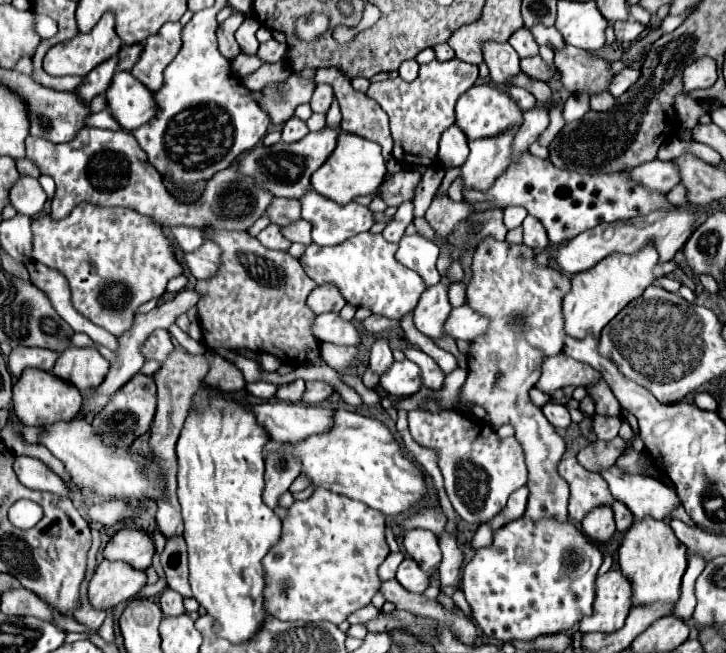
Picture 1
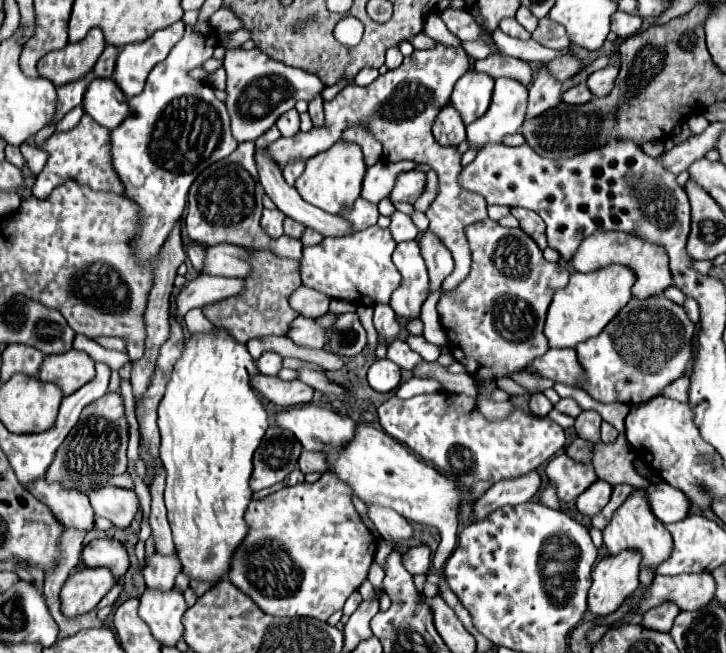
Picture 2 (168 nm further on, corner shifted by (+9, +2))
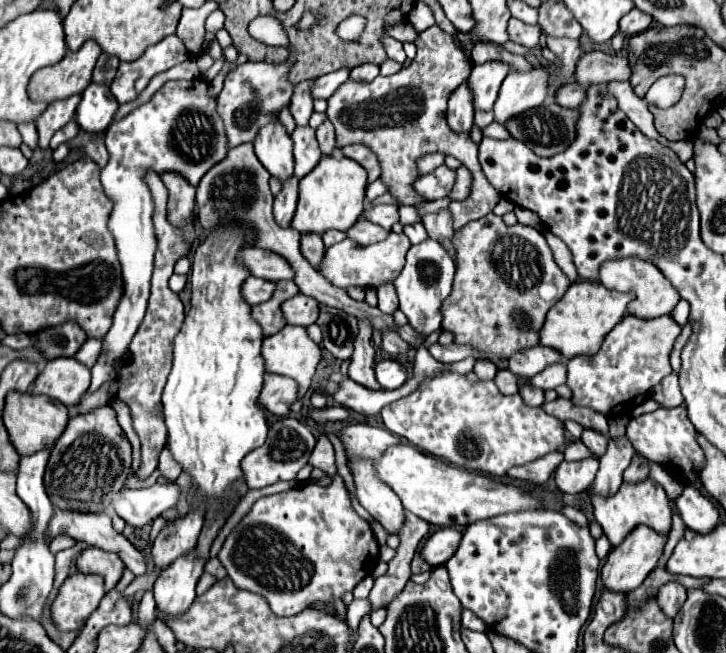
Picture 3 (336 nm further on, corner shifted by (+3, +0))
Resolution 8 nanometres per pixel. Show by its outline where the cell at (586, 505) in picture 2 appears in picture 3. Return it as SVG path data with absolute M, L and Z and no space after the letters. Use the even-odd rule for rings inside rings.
M610 438L606 454L600 458L600 470L594 484L590 486L590 496L612 496L622 486L622 472L630 466L634 456L632 444L622 438Z

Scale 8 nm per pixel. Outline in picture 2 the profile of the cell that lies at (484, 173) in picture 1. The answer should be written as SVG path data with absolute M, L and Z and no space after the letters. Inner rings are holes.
M498 78L490 108L484 116L472 122L468 130L470 148L480 148L488 142L502 142L506 134L520 130L526 116L528 88L512 78Z

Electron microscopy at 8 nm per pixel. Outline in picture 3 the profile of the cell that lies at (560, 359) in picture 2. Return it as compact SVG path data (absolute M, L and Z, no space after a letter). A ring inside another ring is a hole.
M534 346L530 350L524 350L520 354L510 356L508 370L514 372L516 376L532 378L538 372L542 372L544 368L558 364L558 362L566 362L566 358L562 358L562 354L558 354L556 350L550 350L546 346Z

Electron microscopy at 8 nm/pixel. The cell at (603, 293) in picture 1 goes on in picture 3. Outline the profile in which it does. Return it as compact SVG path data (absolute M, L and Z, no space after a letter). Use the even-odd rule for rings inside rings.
M576 280L570 290L562 296L558 304L554 304L546 316L542 326L540 344L558 350L566 358L574 358L580 354L594 354L604 336L626 316L628 302L634 298L634 292L616 292L600 282Z

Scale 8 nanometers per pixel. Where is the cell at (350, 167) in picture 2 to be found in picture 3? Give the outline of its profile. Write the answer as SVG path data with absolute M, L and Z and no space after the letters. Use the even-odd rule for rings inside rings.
M322 156L318 166L298 184L298 210L292 220L292 228L296 228L300 234L324 234L330 228L348 230L354 226L364 212L366 178L366 170L362 170L358 162L346 156Z

